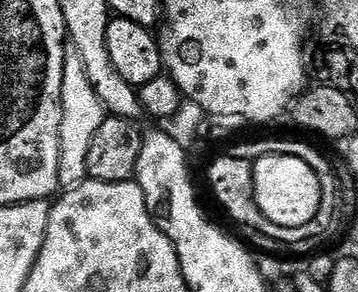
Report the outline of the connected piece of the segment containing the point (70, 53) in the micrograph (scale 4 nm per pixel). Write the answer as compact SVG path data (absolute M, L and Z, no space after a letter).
M71 45L64 48L64 68L62 69L62 125L60 126L60 164L58 177L61 188L76 187L88 179L86 173L86 156L90 153L90 141L94 133L102 126L106 112L98 93L90 86L90 77L86 74L86 65L78 49Z

